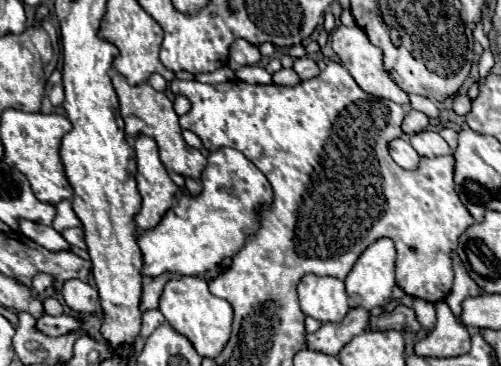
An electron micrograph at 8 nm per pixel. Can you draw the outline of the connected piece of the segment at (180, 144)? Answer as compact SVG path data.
M118 73L112 75L112 85L116 87L116 93L120 99L120 113L122 113L122 119L126 123L126 133L134 135L134 137L136 135L154 137L158 147L160 147L160 153L162 153L162 163L168 171L200 181L200 173L206 167L206 157L198 149L186 145L186 141L182 139L182 127L178 123L178 115L172 107L172 101L164 93L150 87L148 83L140 83L134 87L128 85L126 79Z

